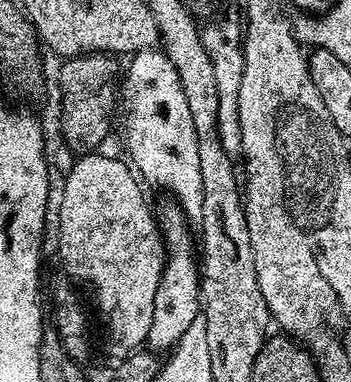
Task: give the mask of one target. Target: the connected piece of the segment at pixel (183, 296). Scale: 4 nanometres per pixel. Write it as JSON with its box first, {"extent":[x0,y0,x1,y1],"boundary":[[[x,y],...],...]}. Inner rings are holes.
{"extent":[146,202,201,350],"boundary":[[[169,202],[161,212],[159,209],[158,227],[162,233],[166,259],[164,273],[158,282],[158,294],[154,294],[154,322],[150,322],[146,344],[152,350],[171,350],[176,347],[182,334],[190,330],[194,318],[201,315],[200,265],[194,251],[194,232],[188,229],[190,221],[175,203]]]}

